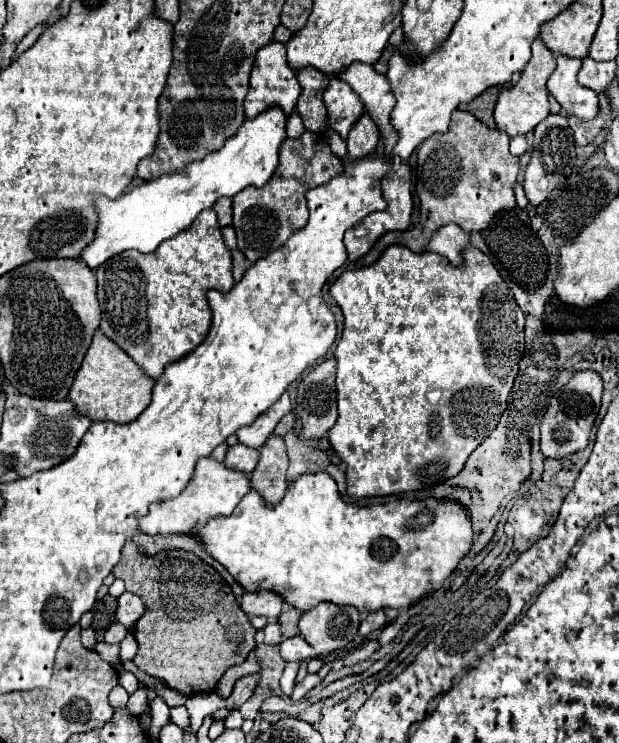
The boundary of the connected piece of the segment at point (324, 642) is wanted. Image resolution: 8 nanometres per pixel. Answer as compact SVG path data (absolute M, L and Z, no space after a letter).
M320 603L300 619L300 635L312 645L316 655L326 655L348 645L358 635L360 613L354 607Z

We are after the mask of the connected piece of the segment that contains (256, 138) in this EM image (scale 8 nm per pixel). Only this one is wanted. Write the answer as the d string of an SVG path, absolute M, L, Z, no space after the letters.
M268 109L254 119L246 119L222 149L208 153L208 157L200 161L192 161L184 171L142 183L114 201L108 197L94 197L98 215L96 235L76 259L90 269L98 269L106 259L128 249L152 253L162 241L188 229L198 213L210 209L216 199L234 197L246 187L264 187L278 165L278 149L286 139L286 119L282 109Z

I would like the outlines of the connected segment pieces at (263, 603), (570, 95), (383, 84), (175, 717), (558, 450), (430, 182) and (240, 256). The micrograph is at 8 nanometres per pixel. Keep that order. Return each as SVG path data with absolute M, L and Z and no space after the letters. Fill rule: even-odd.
M270 591L244 593L240 597L240 609L246 615L264 615L270 621L276 621L276 617L282 611L282 599L280 599L280 595L270 593Z
M556 55L556 63L558 65L548 79L548 91L568 115L590 121L598 113L598 97L592 89L582 87L576 79L580 71L580 59Z
M352 63L344 73L338 75L338 79L346 81L354 89L354 93L362 99L364 109L372 115L382 133L382 143L386 155L390 157L398 135L390 125L390 113L394 109L394 93L390 89L388 79L376 73L374 67L366 63Z
M184 705L180 707L172 707L170 709L170 719L178 725L178 727L186 727L188 725L188 711Z
M596 371L574 373L574 377L550 399L550 405L542 417L540 451L544 453L544 457L562 459L588 445L596 413L600 411L600 397L602 397L602 379Z
M454 111L452 113L452 123L446 133L432 135L426 139L420 149L418 149L418 169L416 177L422 177L416 181L416 193L420 199L420 207L426 207L426 215L422 215L420 221L424 223L426 233L424 239L420 235L422 229L410 229L404 231L404 241L402 233L386 233L382 239L376 241L372 251L358 261L358 265L370 265L374 263L380 253L392 245L400 243L412 249L412 251L424 251L424 245L432 237L432 233L448 223L460 225L466 233L470 231L482 231L490 225L490 219L498 211L508 211L516 207L514 199L514 183L518 175L518 157L514 157L508 151L510 137L506 133L500 133L498 129L490 129L482 121L478 121L472 113L468 111ZM376 251L376 259L374 259Z
M238 249L232 251L232 255L234 255L234 281L240 281L242 275L244 275L244 271L246 271L250 265L248 265L244 253L240 253Z

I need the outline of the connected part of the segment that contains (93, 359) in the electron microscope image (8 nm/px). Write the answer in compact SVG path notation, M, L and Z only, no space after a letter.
M96 331L68 397L74 403L76 411L80 415L92 417L92 421L130 423L150 405L152 387L154 379L146 377L144 371L132 361L132 357L128 357L128 353L124 353L114 341L104 337L104 333Z

